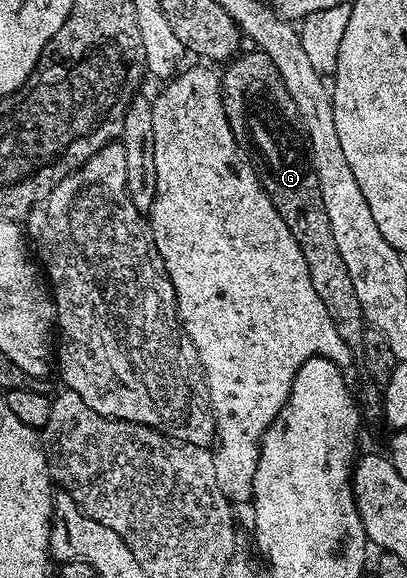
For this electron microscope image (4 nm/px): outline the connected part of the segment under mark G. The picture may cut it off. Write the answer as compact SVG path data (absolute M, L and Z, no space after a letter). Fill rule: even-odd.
M260 51L253 52L245 54L242 52L234 56L224 66L225 73L223 69L220 74L221 98L229 126L237 144L248 157L253 172L261 180L263 191L271 199L275 211L279 211L283 223L287 223L287 231L291 231L295 243L299 243L299 251L303 251L303 259L311 275L311 287L317 289L323 307L327 307L327 315L331 315L339 331L339 339L343 339L343 343L347 343L347 347L355 355L364 354L367 322L363 315L363 307L359 307L359 295L355 295L355 287L351 284L347 263L343 263L343 255L339 255L335 235L331 232L331 223L327 223L327 207L323 207L323 195L319 192L319 175L315 175L311 143L307 139L303 119L299 119L299 107L295 107L295 99L291 99L291 94L287 91L287 83L283 83L283 75L279 75L279 67L271 63L267 54Z

